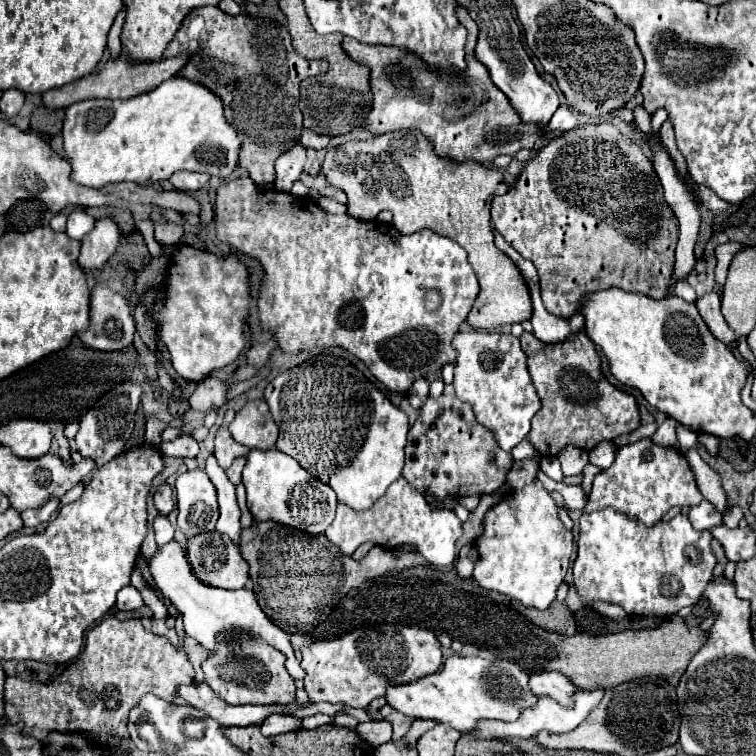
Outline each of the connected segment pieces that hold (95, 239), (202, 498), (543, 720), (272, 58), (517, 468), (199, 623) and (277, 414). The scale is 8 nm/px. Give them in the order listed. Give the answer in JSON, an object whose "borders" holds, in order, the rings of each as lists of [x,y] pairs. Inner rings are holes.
{"borders":[[[[114,218],[96,220],[94,228],[82,238],[80,250],[80,266],[82,268],[100,268],[108,262],[108,258],[116,252],[120,238],[120,228]]],[[[204,470],[184,472],[176,478],[178,528],[190,538],[214,530],[218,520],[216,488]]],[[[584,690],[584,692],[578,692],[574,694],[574,708],[564,708],[560,706],[556,700],[552,700],[550,696],[542,696],[540,702],[528,710],[522,712],[522,716],[514,722],[496,722],[496,720],[486,720],[486,722],[480,722],[478,728],[474,730],[474,734],[478,738],[508,738],[508,736],[516,736],[516,738],[532,738],[536,736],[540,730],[546,730],[546,732],[554,732],[554,734],[564,734],[564,732],[570,732],[574,726],[578,726],[586,716],[588,712],[602,700],[604,696],[604,690]]],[[[220,8],[192,10],[164,56],[176,56],[184,50],[190,54],[202,50],[202,54],[192,56],[180,70],[180,76],[206,84],[216,92],[224,102],[226,120],[232,126],[248,126],[248,130],[240,130],[240,166],[248,170],[254,182],[272,184],[276,158],[296,146],[302,134],[302,112],[298,106],[300,82],[308,76],[328,72],[328,62],[302,58],[292,48],[284,24],[246,14],[230,16]]],[[[534,452],[532,458],[526,458],[526,460],[518,460],[514,462],[512,470],[508,472],[508,480],[506,480],[506,486],[510,486],[512,490],[518,490],[530,482],[534,482],[536,474],[538,474],[538,468],[540,468],[540,458],[542,454],[540,452]]],[[[170,542],[164,548],[158,548],[156,556],[150,562],[150,570],[152,576],[156,580],[158,590],[164,594],[166,600],[170,600],[178,612],[184,618],[184,630],[188,636],[192,636],[200,646],[204,646],[206,650],[212,650],[216,646],[216,636],[220,630],[228,628],[230,624],[242,628],[242,630],[250,630],[256,632],[260,638],[264,638],[270,646],[274,646],[276,650],[280,650],[286,656],[288,662],[288,672],[290,676],[296,680],[304,678],[304,670],[300,668],[300,662],[294,656],[292,644],[286,636],[286,632],[282,632],[278,626],[274,626],[266,614],[262,612],[262,608],[256,602],[254,592],[250,590],[220,590],[208,584],[202,584],[192,572],[190,572],[190,564],[186,554],[182,552],[178,542]]],[[[330,354],[312,356],[300,366],[280,372],[266,386],[264,398],[268,400],[270,412],[280,430],[276,448],[292,456],[304,470],[328,484],[336,492],[338,502],[348,504],[354,510],[368,510],[380,496],[384,496],[386,488],[402,476],[408,416],[346,358]]]]}

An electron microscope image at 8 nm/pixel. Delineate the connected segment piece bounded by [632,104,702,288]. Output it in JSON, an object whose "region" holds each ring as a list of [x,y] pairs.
{"region":[[[636,104],[632,112],[634,112],[634,118],[632,118],[632,120],[634,120],[634,126],[644,134],[646,144],[650,146],[650,152],[652,152],[652,158],[650,158],[650,160],[652,160],[652,166],[654,166],[654,170],[656,170],[660,182],[662,182],[664,198],[666,198],[666,202],[670,204],[670,208],[674,208],[674,214],[676,214],[676,218],[678,218],[678,222],[680,222],[680,240],[678,240],[678,248],[676,248],[676,266],[674,266],[672,284],[670,284],[670,288],[674,288],[674,284],[676,284],[678,280],[684,280],[684,278],[692,272],[692,268],[694,268],[694,264],[696,264],[694,246],[696,246],[696,240],[698,240],[700,222],[702,222],[700,218],[702,218],[702,216],[700,216],[700,208],[698,208],[698,204],[696,204],[692,192],[688,190],[686,182],[684,182],[682,176],[678,174],[678,170],[676,170],[676,166],[674,166],[674,160],[672,160],[670,152],[668,152],[666,146],[662,144],[660,134],[652,128],[652,114],[646,112],[646,108],[642,108],[642,104]]]}

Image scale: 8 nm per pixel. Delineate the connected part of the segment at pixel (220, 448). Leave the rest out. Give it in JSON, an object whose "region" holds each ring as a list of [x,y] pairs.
{"region":[[[228,410],[226,416],[224,416],[224,424],[220,426],[220,430],[218,430],[218,434],[216,434],[214,456],[216,456],[218,464],[220,464],[224,470],[234,462],[234,458],[238,458],[238,456],[246,456],[246,454],[250,452],[246,446],[238,444],[238,442],[230,436],[228,426],[230,426],[232,420],[234,420],[234,410]]]}

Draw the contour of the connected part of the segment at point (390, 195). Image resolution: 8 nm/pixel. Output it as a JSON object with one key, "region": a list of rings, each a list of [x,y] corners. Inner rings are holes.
{"region":[[[418,130],[380,134],[378,138],[368,138],[364,142],[348,142],[348,152],[328,152],[322,162],[322,174],[328,184],[340,188],[348,196],[348,214],[358,220],[374,220],[380,210],[390,210],[394,214],[394,228],[402,234],[412,234],[420,228],[430,228],[454,242],[458,242],[468,252],[468,262],[478,274],[480,294],[476,298],[474,310],[468,314],[468,324],[478,330],[494,330],[504,324],[516,324],[530,320],[530,290],[516,264],[494,244],[494,232],[490,222],[490,202],[496,194],[508,190],[504,176],[498,168],[484,166],[480,162],[456,162],[452,158],[442,158],[434,152],[432,142]]]}

